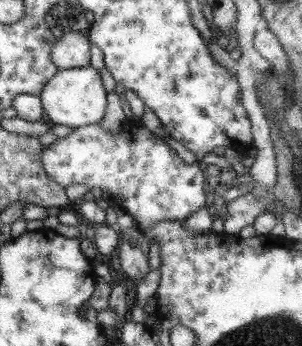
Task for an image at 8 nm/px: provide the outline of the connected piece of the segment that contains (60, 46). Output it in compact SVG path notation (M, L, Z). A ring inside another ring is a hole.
M69 31L58 36L51 49L51 62L55 68L73 69L90 65L90 42L86 34L79 31Z

